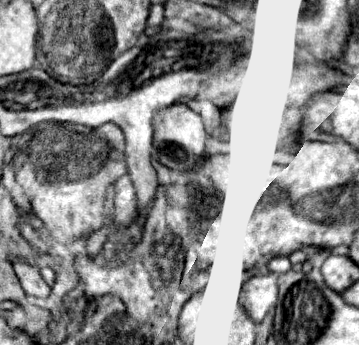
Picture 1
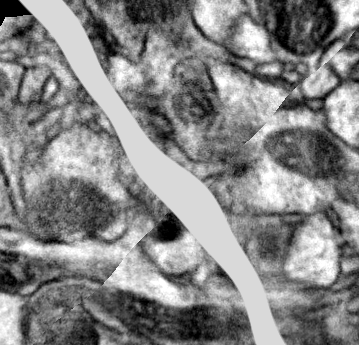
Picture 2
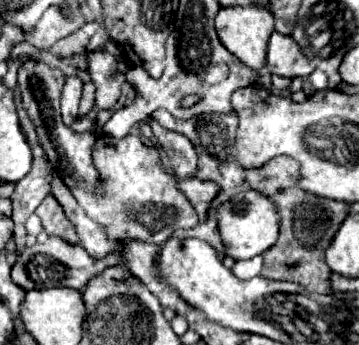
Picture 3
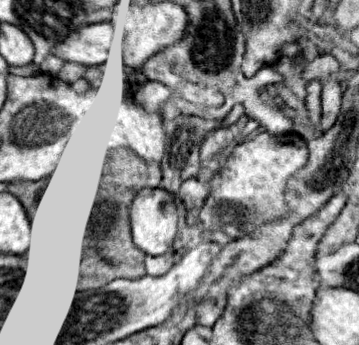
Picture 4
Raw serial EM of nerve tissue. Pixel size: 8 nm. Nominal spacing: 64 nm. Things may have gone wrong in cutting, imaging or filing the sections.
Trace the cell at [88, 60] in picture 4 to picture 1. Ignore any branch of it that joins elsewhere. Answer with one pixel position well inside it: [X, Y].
[257, 295]

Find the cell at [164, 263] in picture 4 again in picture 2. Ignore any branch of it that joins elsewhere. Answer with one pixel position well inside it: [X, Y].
[201, 276]

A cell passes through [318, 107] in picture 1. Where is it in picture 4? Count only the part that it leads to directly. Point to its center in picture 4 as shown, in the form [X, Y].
[5, 226]

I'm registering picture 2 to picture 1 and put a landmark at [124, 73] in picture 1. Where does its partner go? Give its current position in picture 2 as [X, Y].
[110, 307]

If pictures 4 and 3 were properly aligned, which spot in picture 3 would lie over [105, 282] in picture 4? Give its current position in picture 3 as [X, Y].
[300, 285]

